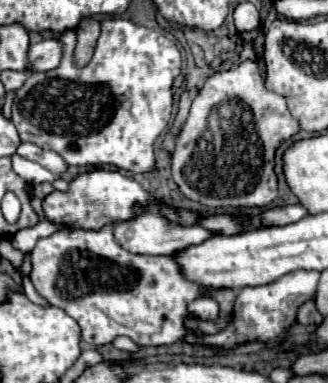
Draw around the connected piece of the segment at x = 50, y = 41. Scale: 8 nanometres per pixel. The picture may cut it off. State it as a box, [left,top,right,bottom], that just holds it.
[30,38,62,72]

